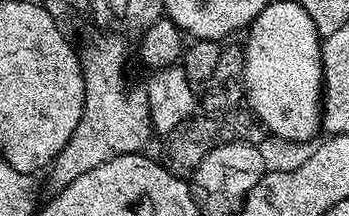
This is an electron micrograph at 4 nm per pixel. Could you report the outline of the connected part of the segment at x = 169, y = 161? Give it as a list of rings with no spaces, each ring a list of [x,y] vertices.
[[[248,108],[228,110],[222,114],[197,112],[179,123],[169,134],[164,135],[162,142],[165,143],[161,146],[160,157],[167,172],[171,172],[176,178],[188,179],[199,168],[203,156],[207,156],[207,152],[211,152],[215,147],[232,142],[249,142],[258,147],[266,137],[265,127],[258,122],[257,117]]]

